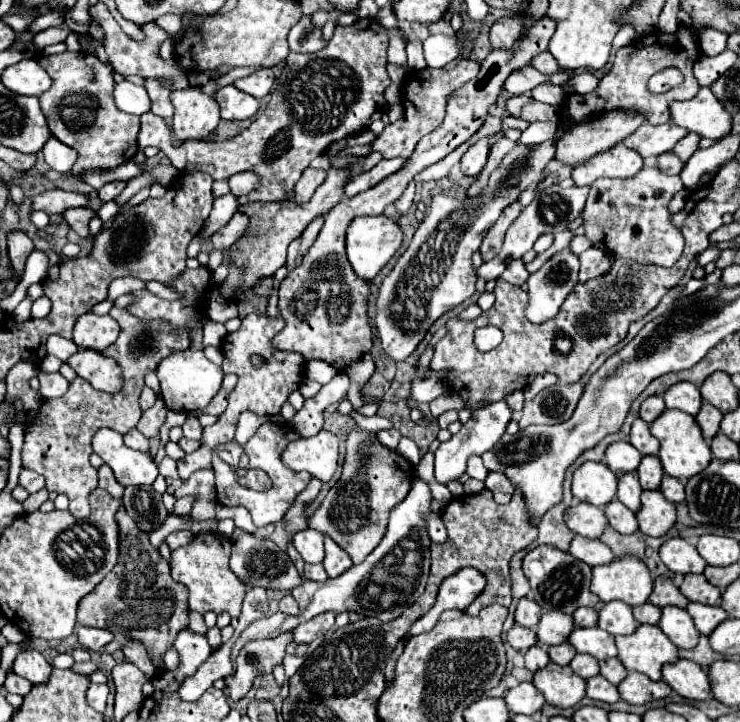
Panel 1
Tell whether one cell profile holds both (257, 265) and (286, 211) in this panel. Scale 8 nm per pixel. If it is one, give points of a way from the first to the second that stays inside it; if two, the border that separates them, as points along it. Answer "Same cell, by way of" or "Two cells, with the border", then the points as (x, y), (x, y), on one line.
Same cell, by way of (285, 234)

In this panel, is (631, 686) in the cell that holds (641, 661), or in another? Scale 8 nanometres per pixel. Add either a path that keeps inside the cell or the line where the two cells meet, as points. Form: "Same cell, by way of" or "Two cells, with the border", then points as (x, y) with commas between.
Two cells, with the border (627, 672), (644, 673), (644, 675), (647, 675), (648, 677), (650, 677), (650, 679), (653, 679), (654, 681), (659, 681), (660, 679), (662, 679)

